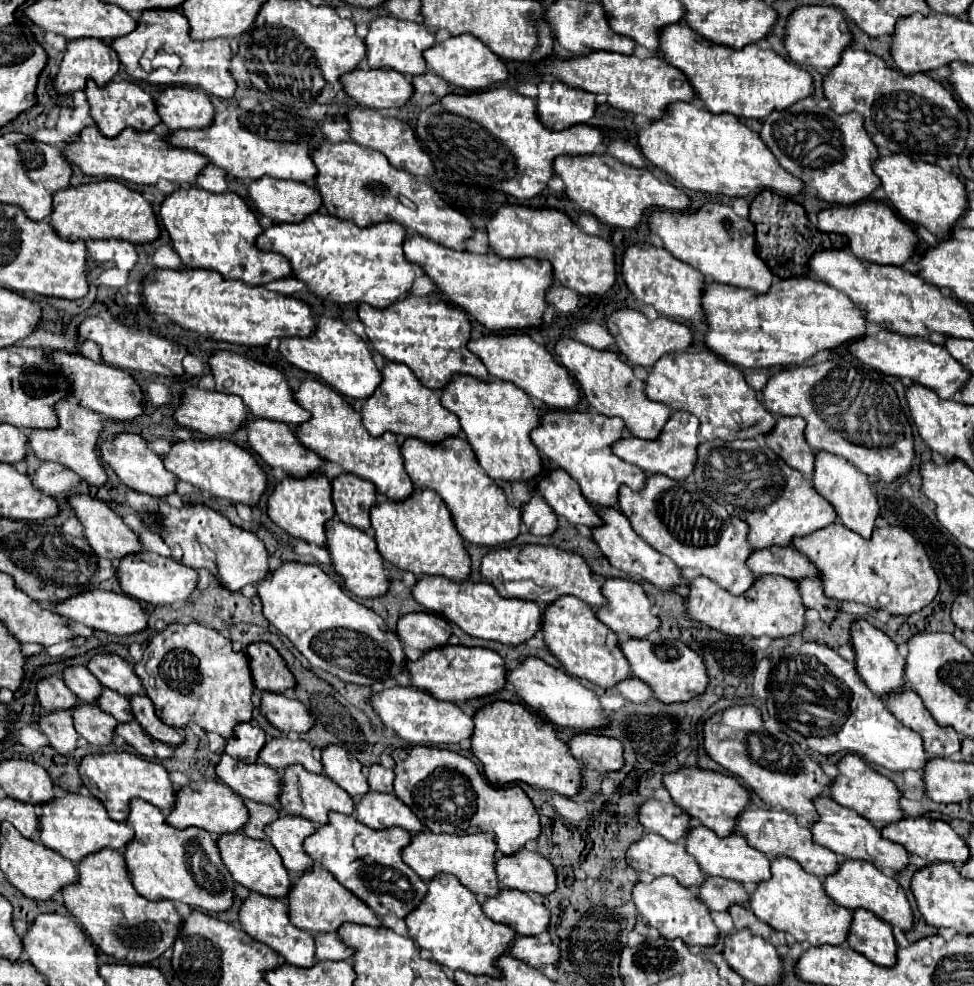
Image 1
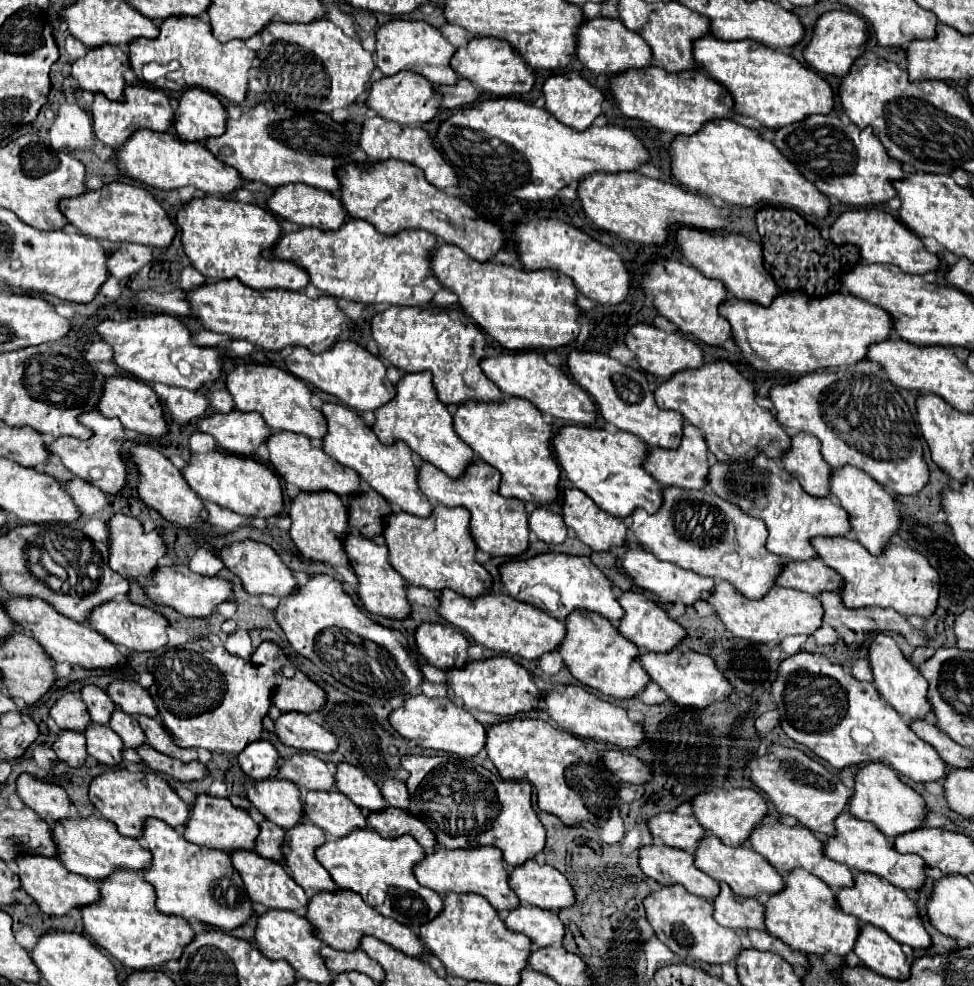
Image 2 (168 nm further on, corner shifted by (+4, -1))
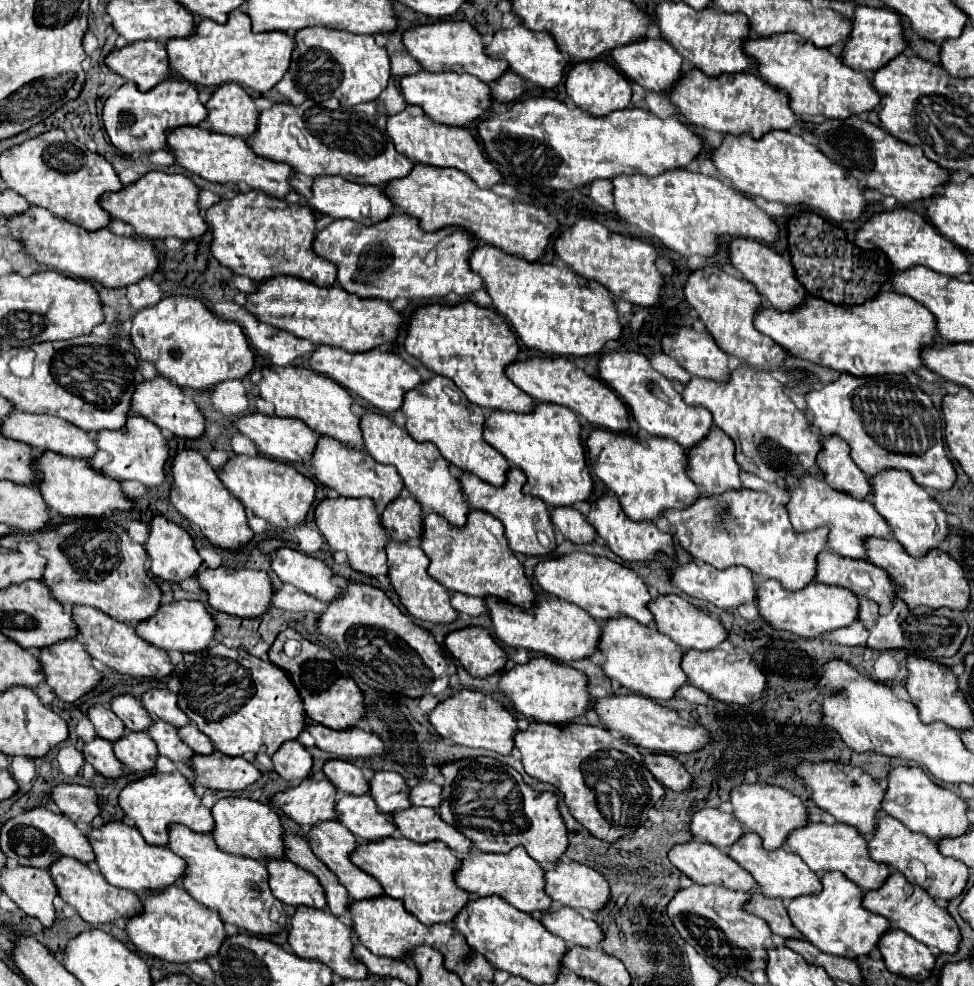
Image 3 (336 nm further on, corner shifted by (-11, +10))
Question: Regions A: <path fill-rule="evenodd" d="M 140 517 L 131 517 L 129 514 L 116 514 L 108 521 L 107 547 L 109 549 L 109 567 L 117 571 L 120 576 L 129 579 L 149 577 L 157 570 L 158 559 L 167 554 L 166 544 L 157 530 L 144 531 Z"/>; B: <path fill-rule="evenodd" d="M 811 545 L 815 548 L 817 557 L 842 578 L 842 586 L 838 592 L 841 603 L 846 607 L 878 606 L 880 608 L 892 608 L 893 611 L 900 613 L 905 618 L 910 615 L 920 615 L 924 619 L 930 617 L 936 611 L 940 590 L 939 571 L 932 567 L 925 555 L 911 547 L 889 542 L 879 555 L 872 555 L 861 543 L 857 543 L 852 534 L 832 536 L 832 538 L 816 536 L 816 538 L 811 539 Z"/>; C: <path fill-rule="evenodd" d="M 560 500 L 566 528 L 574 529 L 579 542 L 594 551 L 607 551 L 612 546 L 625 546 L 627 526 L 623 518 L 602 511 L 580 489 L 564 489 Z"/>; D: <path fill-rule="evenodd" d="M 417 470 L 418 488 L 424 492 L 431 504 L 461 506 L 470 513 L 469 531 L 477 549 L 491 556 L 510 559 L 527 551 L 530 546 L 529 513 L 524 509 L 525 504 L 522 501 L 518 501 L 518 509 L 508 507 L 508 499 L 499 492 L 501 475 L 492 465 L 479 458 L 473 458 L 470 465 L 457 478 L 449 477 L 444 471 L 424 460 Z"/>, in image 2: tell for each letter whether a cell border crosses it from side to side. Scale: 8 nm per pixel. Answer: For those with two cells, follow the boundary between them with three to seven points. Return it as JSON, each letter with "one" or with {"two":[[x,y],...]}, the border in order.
{"A":"one","B":"one","C":"one","D":"one"}

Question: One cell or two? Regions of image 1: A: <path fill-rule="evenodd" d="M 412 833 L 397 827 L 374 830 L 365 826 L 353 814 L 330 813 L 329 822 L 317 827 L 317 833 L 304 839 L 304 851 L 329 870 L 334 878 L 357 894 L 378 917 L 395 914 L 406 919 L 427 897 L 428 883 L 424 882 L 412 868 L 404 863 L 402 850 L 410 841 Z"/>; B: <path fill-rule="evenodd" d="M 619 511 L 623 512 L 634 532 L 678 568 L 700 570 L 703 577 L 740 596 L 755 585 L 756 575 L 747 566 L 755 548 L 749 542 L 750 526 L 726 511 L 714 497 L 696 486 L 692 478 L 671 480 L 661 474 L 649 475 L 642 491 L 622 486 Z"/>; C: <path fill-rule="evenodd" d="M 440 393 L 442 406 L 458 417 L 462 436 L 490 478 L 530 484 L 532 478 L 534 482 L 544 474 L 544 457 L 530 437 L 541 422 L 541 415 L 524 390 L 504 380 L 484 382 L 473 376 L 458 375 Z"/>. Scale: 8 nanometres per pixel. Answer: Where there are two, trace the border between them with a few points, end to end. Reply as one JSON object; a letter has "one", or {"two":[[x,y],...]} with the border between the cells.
{"A":"one","B":"one","C":"one"}

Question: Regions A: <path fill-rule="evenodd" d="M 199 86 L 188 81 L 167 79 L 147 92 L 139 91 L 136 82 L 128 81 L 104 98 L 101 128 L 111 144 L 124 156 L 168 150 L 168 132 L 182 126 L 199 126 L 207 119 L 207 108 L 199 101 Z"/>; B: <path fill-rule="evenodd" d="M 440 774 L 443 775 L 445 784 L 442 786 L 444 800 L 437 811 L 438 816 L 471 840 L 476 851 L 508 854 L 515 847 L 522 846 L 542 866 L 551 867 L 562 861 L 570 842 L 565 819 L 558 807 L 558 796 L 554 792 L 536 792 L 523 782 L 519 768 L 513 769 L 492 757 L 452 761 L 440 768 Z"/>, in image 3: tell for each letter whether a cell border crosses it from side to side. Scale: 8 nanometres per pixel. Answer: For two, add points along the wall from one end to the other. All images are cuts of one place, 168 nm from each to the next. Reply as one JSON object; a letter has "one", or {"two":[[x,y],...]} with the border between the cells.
{"A":"one","B":"one"}

